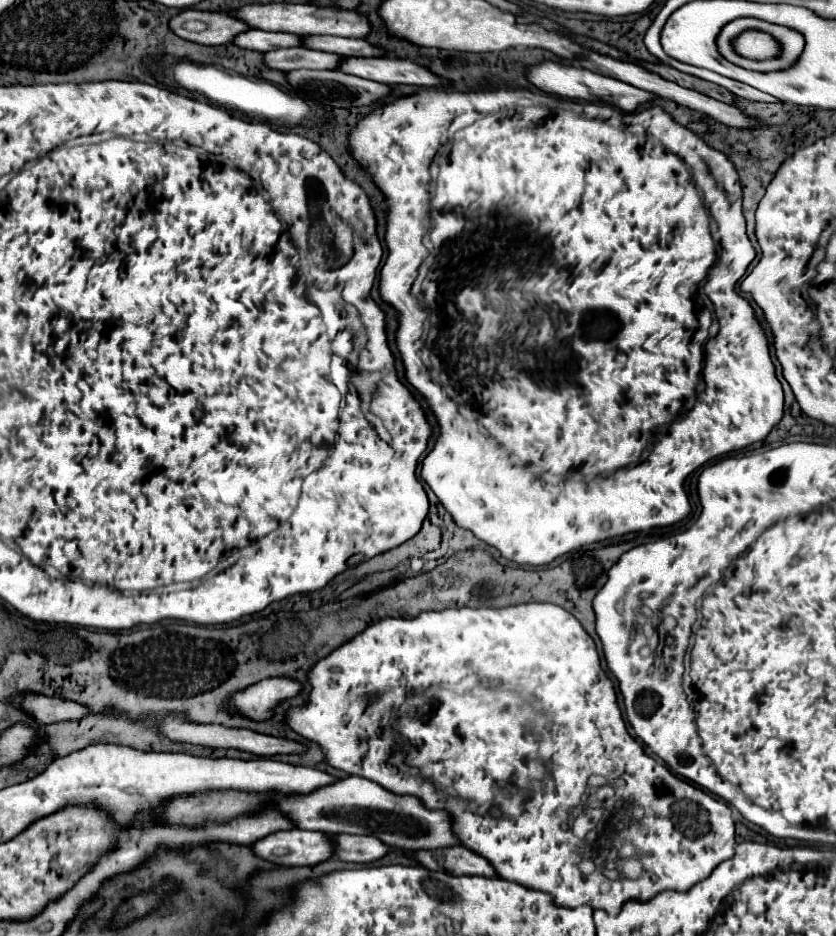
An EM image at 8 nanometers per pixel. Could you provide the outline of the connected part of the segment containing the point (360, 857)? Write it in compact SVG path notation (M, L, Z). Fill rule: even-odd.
M335 834L333 842L335 842L335 856L339 856L345 862L371 864L389 854L387 844L383 844L381 840L375 840L375 836Z

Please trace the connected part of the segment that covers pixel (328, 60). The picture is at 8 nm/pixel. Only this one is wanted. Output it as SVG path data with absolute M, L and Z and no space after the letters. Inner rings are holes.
M281 48L275 52L265 52L265 64L281 70L281 72L291 72L291 70L335 70L341 66L343 56L321 52L321 50L311 50L311 48Z

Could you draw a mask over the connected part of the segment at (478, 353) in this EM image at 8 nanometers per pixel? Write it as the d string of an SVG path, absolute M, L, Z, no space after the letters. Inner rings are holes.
M437 88L421 90L419 94L415 94L411 98L395 100L395 102L383 106L383 108L377 108L369 116L365 116L355 126L355 130L351 132L349 148L351 148L351 154L363 166L377 162L375 182L383 190L385 196L389 194L387 196L389 198L389 216L387 216L387 234L385 234L385 244L387 244L389 254L387 254L387 260L381 268L381 298L385 302L389 302L399 312L397 348L401 350L401 356L403 356L405 376L427 398L427 404L435 412L437 422L441 426L441 436L437 438L433 452L429 452L423 460L421 478L429 484L429 488L435 492L435 496L441 500L441 504L453 516L457 526L471 530L479 540L497 548L501 552L501 556L515 560L517 564L541 566L541 564L553 562L557 556L561 556L561 554L565 554L565 552L569 552L577 546L599 542L599 540L619 536L619 534L627 534L627 532L671 526L671 524L681 522L688 517L691 512L691 505L686 493L683 492L685 478L693 470L697 470L701 464L705 464L713 458L719 458L723 454L729 454L733 450L741 450L741 448L745 448L753 442L763 440L783 416L783 388L781 388L781 382L775 376L775 366L773 366L773 360L771 360L767 338L765 338L765 332L763 332L763 328L761 328L761 324L755 316L755 310L751 308L747 298L743 298L735 292L735 284L745 274L751 260L755 258L755 250L753 250L753 246L751 246L751 242L745 234L745 218L743 218L743 212L741 212L741 184L739 184L739 176L737 176L733 164L729 162L729 158L721 152L715 152L713 148L707 148L707 144L703 144L703 140L699 140L699 136L695 136L693 132L687 132L687 128L675 124L665 110L659 112L659 108L655 108L657 105L650 105L645 110L639 110L635 114L621 114L617 108L611 108L609 104L603 104L603 102L593 104L593 102L559 100L559 98L551 98L541 91L533 94L523 92L523 90L507 90L507 88L501 88L501 90L495 90L495 92L467 92L467 94L459 94L459 92L453 92L453 90L437 90ZM609 120L619 120L623 124L641 124L645 128L645 132L651 138L659 140L669 152L663 150L659 144L653 144L647 136L635 136L629 128L625 128L625 126L617 128ZM683 160L687 162L687 166L691 166L693 180L691 180L689 170L685 168ZM431 162L437 163L440 170L439 182L436 183L437 190L435 190L433 198L429 194L431 184L434 184L431 174L429 174ZM695 186L703 192L705 204L703 204ZM705 206L711 210L711 218L719 226L719 234L715 236L717 244L719 244L717 260L715 260L715 242L709 234L709 216L707 216ZM425 234L433 242L435 262L431 264L431 270L425 276L423 286L421 286L421 292L423 292L423 298L425 298L425 304L427 304L429 322L431 322L429 332L427 332L427 340L423 342L421 328L423 328L423 322L425 322L427 316L419 308L419 302L411 294L411 288L413 288L413 282L417 278L417 268L425 262L425 258L429 254L425 244L423 244ZM705 274L707 274L705 294L715 304L715 318L719 322L717 336L711 336L709 340L707 340L707 336L709 336L707 328L703 328L697 320L699 312L697 312L697 306L695 306L697 288L699 288L701 280L705 278ZM491 324L499 324L499 332L495 332L495 344L491 344L491 336L483 336L483 332L487 332L487 328L491 328ZM705 340L707 340L707 344L705 344L705 370L703 370L705 390L698 395L693 408L685 412L684 418L675 420L667 428L665 434L655 432L659 426L677 418L683 412L685 400L695 396L695 384L697 384L699 372L701 372L703 342ZM423 346L427 346L431 350L431 368L435 368L435 372L439 372L439 380L433 378L433 370L427 368L421 360L421 348ZM456 392L461 398L467 398L473 404L475 410L483 412L483 424L489 428L491 434L485 428L479 428L478 418L480 418L481 413L478 413L479 417L474 417L473 420L467 420L461 414L459 404L455 400ZM649 442L651 442L651 452L649 452L647 460L643 462L643 466L639 464L639 466L621 470L619 474L611 474L611 476L597 476L603 470L617 470L617 468L627 466L629 462L635 462L641 456L641 452L649 446ZM509 454L517 456L531 470L527 470L525 466L523 468L515 466L511 462ZM541 464L543 464L543 472L549 472L553 476L561 476L561 474L567 474L567 472L579 472L579 474L585 474L589 477L593 475L595 478L583 480L583 484L575 484L575 480L563 480L561 484L549 484L549 482L535 476L535 472L541 472Z

